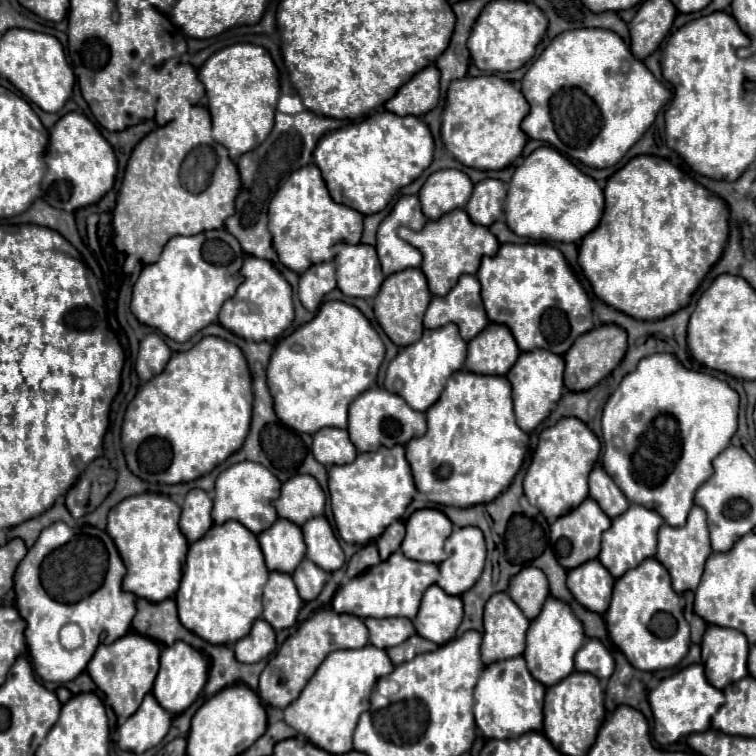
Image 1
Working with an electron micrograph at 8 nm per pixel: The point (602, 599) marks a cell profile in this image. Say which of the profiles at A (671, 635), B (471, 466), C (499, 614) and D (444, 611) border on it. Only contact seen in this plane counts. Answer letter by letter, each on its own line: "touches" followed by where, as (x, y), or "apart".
A: touches (610, 598)
B: apart
C: apart
D: apart

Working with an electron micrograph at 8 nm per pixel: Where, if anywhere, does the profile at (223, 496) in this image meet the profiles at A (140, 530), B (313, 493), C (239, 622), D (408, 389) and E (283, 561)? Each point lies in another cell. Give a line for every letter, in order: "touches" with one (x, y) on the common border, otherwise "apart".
A: apart
B: touches (276, 500)
C: touches (240, 523)
D: apart
E: touches (268, 528)

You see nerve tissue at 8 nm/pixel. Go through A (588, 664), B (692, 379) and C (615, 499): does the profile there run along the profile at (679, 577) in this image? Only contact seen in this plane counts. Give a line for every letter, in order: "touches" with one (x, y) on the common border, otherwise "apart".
A: apart
B: touches (682, 524)
C: apart

